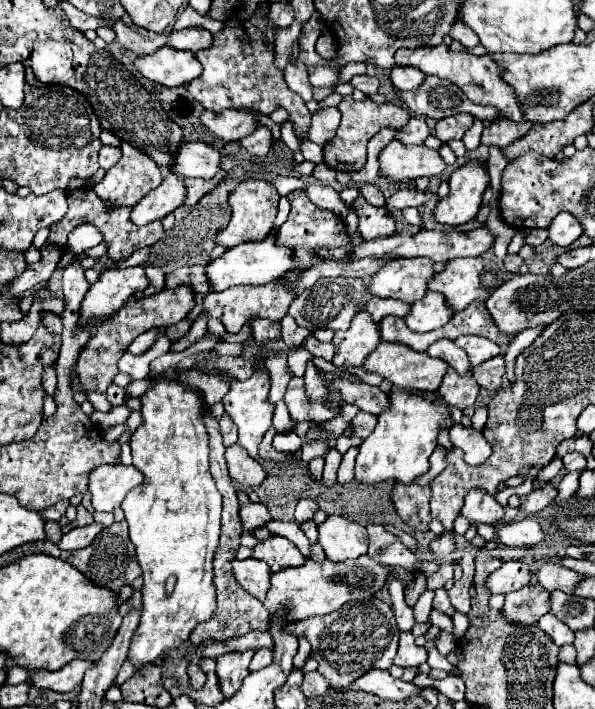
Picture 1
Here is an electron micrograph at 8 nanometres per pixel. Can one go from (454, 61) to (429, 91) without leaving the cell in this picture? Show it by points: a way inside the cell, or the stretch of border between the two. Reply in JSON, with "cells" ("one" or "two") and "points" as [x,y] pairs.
{"cells":"two","points":[[426,76],[437,76],[437,79],[449,80],[452,84],[456,84],[472,102],[492,105],[494,108],[499,109],[499,118]]}

